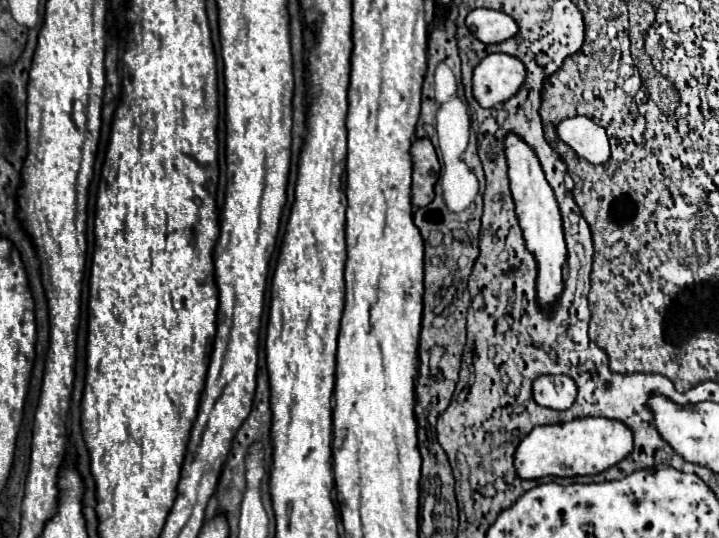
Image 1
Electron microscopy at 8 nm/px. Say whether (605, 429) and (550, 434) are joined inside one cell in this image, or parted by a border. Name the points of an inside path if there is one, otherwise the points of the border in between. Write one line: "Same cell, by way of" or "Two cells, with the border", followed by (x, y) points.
Same cell, by way of (552, 440)

